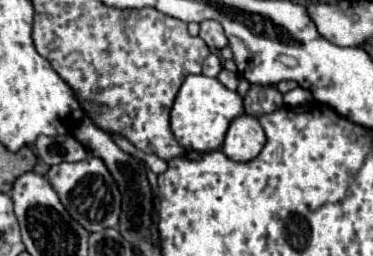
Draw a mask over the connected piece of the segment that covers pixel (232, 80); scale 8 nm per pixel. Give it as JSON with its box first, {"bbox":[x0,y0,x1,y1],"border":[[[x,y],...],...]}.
{"bbox":[218,69,238,91],"border":[[[222,69],[220,71],[220,75],[218,75],[218,79],[220,79],[220,83],[222,85],[226,85],[228,89],[232,89],[232,91],[236,91],[236,87],[238,87],[238,73],[232,73],[232,71],[228,71],[228,69]]]}

